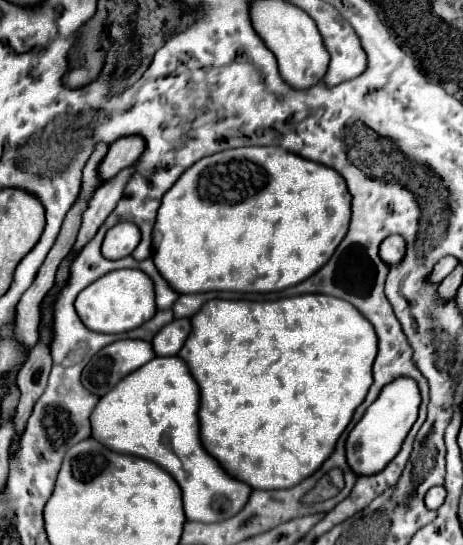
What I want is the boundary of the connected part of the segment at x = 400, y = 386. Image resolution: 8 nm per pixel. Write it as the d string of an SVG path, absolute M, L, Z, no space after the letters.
M399 378L395 382L389 382L381 390L377 400L367 408L365 416L349 432L347 462L349 462L351 470L357 472L359 476L375 474L375 472L383 470L397 456L405 436L409 434L411 426L415 424L419 404L421 404L421 394L419 394L419 386L413 378Z

